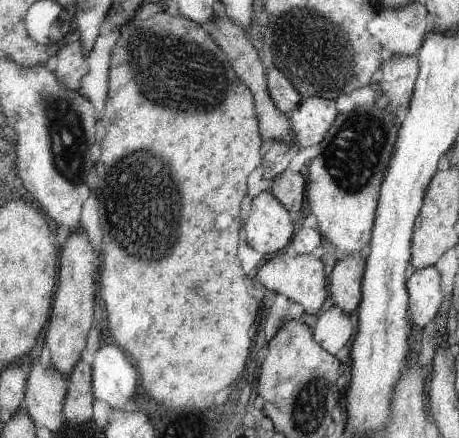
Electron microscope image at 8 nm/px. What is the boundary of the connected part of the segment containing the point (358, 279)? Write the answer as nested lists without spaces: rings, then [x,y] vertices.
[[[360,254],[344,256],[337,260],[331,274],[331,292],[334,306],[344,314],[358,310],[362,301],[363,273],[366,272],[367,260]]]

